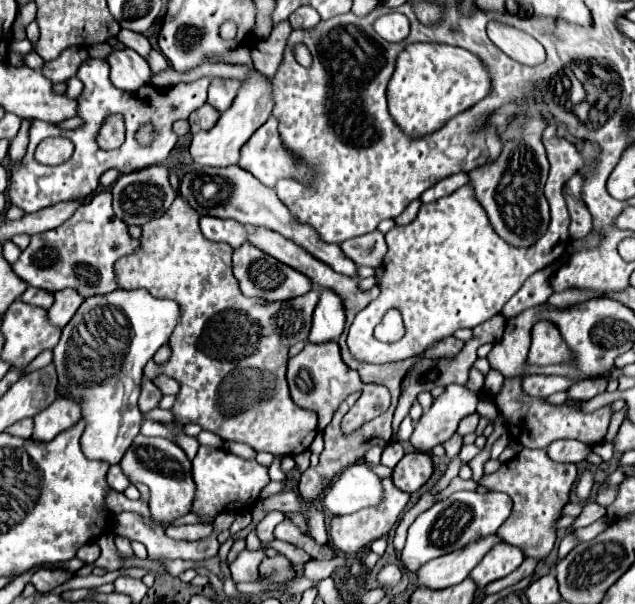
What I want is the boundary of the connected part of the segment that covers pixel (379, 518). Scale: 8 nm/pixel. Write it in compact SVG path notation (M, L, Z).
M384 478L382 486L384 486L384 502L380 502L380 506L370 506L370 508L364 508L360 512L346 514L346 516L334 516L330 520L330 542L332 542L334 550L338 550L346 556L354 556L358 550L364 550L372 540L378 540L390 532L390 528L398 520L400 512L406 508L410 494L398 490L390 478Z

